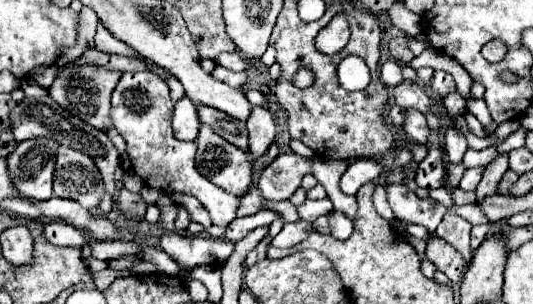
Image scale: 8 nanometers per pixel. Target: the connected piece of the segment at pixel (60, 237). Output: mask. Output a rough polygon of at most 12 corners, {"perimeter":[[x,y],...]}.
{"perimeter":[[43,222],[43,236],[57,246],[85,244],[81,230],[65,222]]}

